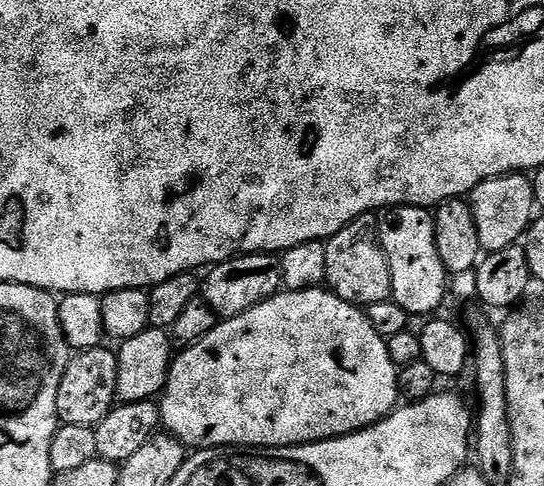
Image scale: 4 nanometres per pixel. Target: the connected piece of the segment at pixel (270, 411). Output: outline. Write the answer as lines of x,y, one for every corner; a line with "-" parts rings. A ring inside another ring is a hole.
328,288
294,289
282,291
269,301
264,301
243,315
222,320
202,341
182,348
173,358
169,379
165,383
163,396
159,401
161,425
182,445
193,451
221,451
226,447
288,447
290,445
311,445
318,441
332,441
334,437
345,437
368,429
378,421
385,420
399,405
397,375
399,366
389,354
386,338
371,327
368,312
364,308
339,299

